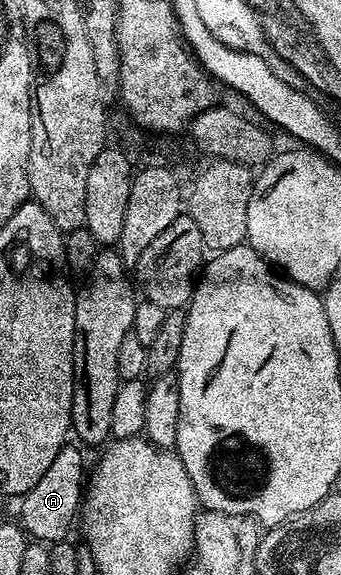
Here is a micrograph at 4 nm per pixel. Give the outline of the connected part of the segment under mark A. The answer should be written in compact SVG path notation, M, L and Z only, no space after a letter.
M67 445L56 453L52 465L44 472L44 477L28 489L28 493L21 496L22 519L20 526L31 540L41 541L53 545L65 540L70 531L70 526L75 526L80 515L80 508L84 498L84 484L88 479L88 463L82 460L83 448L78 445Z

